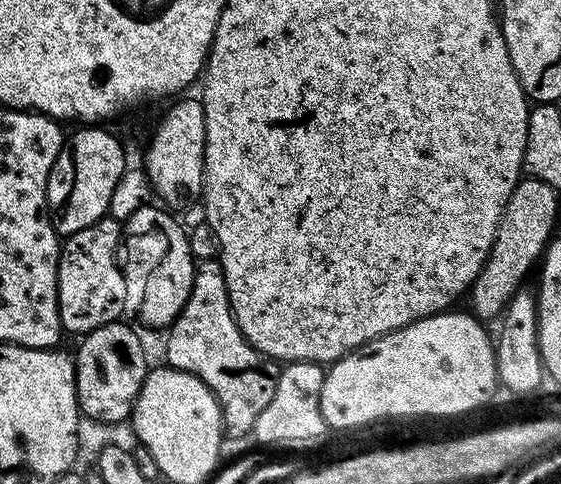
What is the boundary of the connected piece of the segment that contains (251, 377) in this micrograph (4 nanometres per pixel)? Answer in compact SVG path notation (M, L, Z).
M221 262L197 263L191 295L166 335L165 361L175 370L196 376L213 392L222 410L222 425L229 437L230 434L234 438L241 434L249 435L256 424L256 416L268 408L276 393L280 366L267 360L240 332L228 300Z

